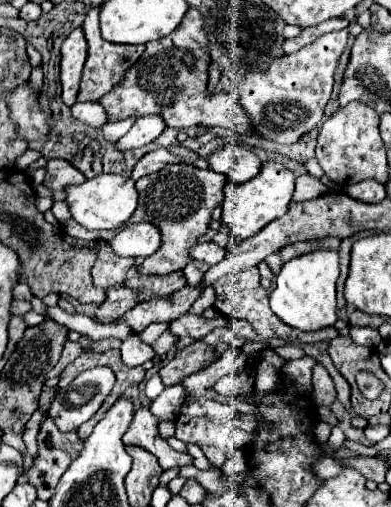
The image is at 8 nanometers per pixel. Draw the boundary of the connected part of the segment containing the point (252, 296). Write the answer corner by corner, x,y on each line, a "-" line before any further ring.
256,267
246,269
246,271
240,271
240,273
230,273
230,275
222,277
222,279
218,279
218,281
214,283
214,289
216,289
216,295
218,295
214,307
216,307
220,313
228,315
230,319
246,319
246,321
250,321
250,323
254,325
256,333
258,333
262,339
280,337
280,339
284,339
284,341
288,341
288,343
298,343
298,345
302,345
302,343
310,343
310,341
334,339
334,337
338,335
336,327
326,327
326,329
320,329
320,331
310,331
310,333
306,333
306,331
296,331
294,327
288,327
286,323
280,323
280,319
276,319
276,315
272,313
272,309
270,309
270,305
268,305
268,293
266,293
266,289
260,285
260,273
258,273

